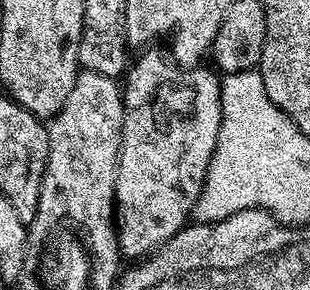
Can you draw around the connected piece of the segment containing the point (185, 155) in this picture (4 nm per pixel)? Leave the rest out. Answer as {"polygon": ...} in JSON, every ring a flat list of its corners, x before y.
{"polygon":[[160,46,141,52,144,53,137,60,135,57,129,63,122,84,124,125,120,128,120,165,116,167,116,237,121,257,129,256,132,262,155,252,189,223,218,142,222,118,221,77,211,67,192,66,185,70]]}

